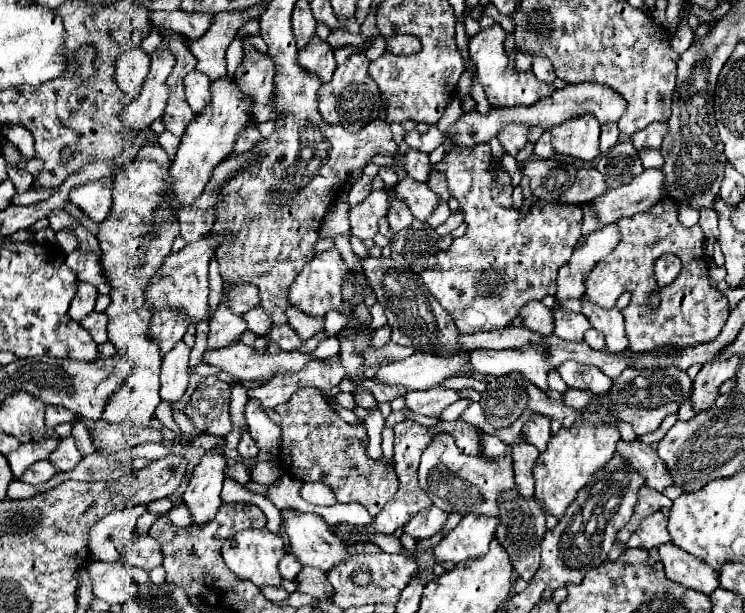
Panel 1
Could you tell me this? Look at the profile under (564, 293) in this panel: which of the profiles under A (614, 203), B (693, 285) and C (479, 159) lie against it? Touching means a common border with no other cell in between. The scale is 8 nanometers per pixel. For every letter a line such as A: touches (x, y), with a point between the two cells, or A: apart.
A: touches (594, 231)
B: touches (603, 258)
C: touches (558, 271)

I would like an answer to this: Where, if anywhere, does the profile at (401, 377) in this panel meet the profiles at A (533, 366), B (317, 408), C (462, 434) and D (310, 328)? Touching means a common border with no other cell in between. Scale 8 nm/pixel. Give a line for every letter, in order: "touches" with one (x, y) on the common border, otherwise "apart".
A: touches (469, 359)
B: apart
C: apart
D: apart

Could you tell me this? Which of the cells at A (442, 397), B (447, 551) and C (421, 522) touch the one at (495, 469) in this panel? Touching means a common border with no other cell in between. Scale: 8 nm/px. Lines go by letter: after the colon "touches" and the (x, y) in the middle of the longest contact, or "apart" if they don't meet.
A: apart
B: touches (480, 514)
C: touches (441, 509)

